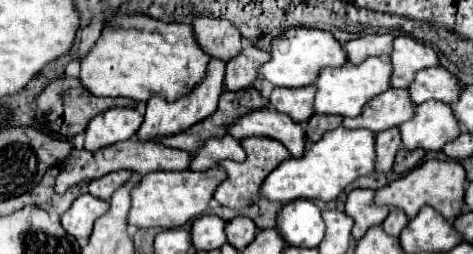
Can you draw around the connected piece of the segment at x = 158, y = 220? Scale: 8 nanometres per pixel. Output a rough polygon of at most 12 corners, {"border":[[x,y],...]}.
{"border":[[225,169],[155,171],[131,191],[129,225],[201,215]]}

